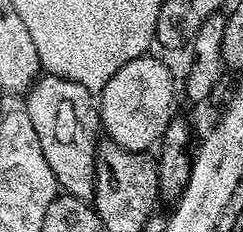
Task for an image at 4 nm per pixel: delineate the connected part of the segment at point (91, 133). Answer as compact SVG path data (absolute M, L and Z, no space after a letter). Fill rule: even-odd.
M40 74L26 92L25 110L53 169L53 177L66 194L88 201L95 198L95 158L101 142L100 110L96 96L85 85L57 75Z

